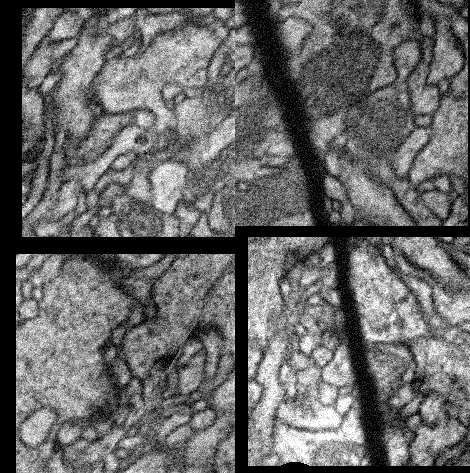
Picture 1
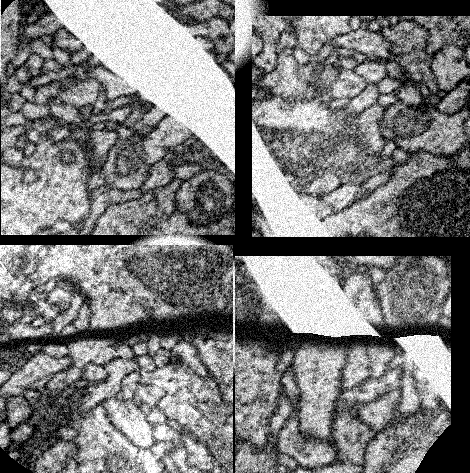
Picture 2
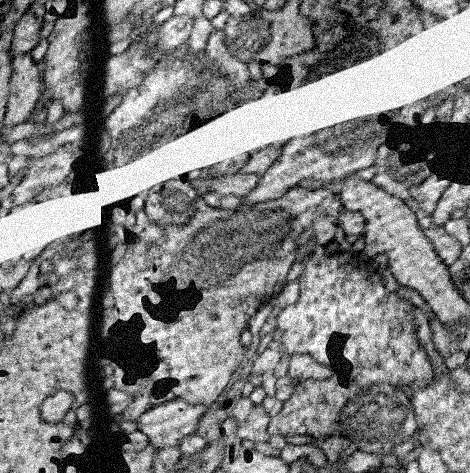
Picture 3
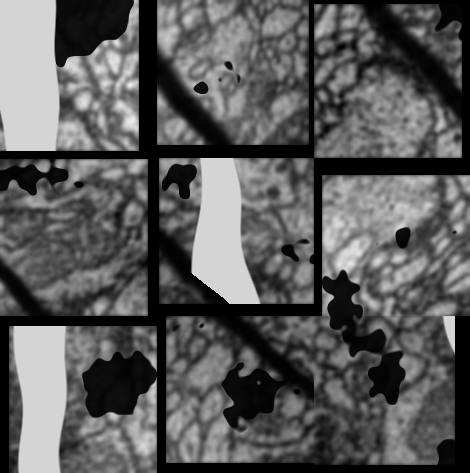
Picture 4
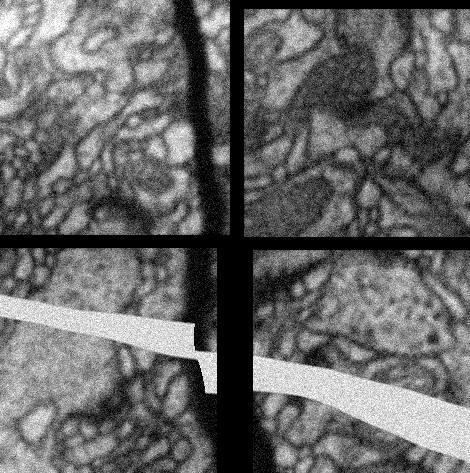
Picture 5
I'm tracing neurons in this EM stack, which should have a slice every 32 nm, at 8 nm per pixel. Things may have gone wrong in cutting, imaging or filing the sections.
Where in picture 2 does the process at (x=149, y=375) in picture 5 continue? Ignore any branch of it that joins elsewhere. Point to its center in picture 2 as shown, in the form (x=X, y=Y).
(x=60, y=295)

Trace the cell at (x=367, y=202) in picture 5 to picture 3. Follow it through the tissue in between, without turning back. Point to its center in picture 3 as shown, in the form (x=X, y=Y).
(x=354, y=223)

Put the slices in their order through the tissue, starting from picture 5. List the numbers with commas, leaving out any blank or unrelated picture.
5, 4, 1, 2, 3

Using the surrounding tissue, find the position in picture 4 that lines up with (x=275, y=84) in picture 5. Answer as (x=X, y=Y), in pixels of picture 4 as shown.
(x=390, y=415)

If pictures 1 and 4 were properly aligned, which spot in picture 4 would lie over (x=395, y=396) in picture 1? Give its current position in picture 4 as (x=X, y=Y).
(x=268, y=264)

